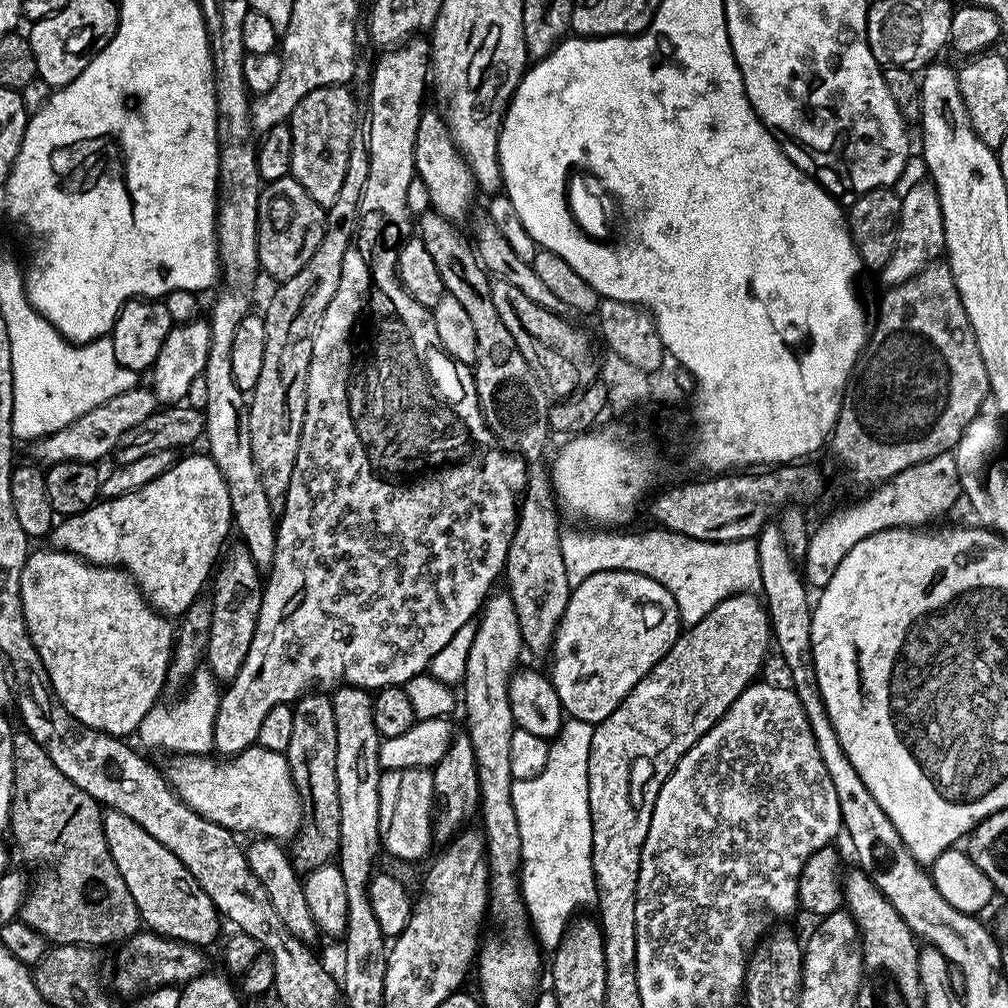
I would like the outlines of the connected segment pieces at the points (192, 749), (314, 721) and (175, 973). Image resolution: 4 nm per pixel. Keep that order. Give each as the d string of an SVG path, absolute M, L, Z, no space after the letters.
M211 671L195 675L186 694L176 703L158 702L139 723L137 735L144 738L148 746L162 746L173 755L209 755L215 744L213 742L214 722L220 708L222 695L219 683Z
M305 691L295 701L294 731L290 733L290 746L286 753L292 781L302 805L300 830L290 844L292 864L301 874L333 863L340 850L340 811L336 777L338 726L334 722L331 695L323 696L320 692L323 691Z
M141 930L136 935L130 937L115 949L116 957L112 960L112 988L113 993L122 992L128 994L165 986L183 986L190 983L194 978L205 975L203 947L171 940L165 936L159 936L157 932L151 930Z

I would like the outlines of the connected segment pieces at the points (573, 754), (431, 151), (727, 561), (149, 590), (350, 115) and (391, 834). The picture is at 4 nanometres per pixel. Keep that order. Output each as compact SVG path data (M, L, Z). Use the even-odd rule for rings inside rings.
M561 734L548 745L546 770L538 778L512 781L512 801L522 838L520 855L520 897L524 899L526 915L539 943L554 950L568 931L570 921L579 908L592 908L596 903L596 883L592 869L592 823L590 822L590 794L588 793L588 763L591 735Z
M426 110L420 115L418 138L416 139L416 175L426 184L429 191L431 211L442 214L448 220L460 222L470 212L468 203L472 195L477 195L476 179L465 157L456 147L452 133L448 130L447 119L432 110Z
M656 528L654 532L640 532L637 536L623 536L620 530L596 530L593 536L583 536L580 532L563 533L560 545L566 562L566 574L569 585L581 584L599 572L637 572L643 576L654 578L662 586L669 588L674 594L676 605L680 611L681 625L697 624L714 606L718 606L726 598L740 596L752 587L761 583L760 552L756 540L735 540L734 542L710 542L709 540L695 540L686 538L677 532Z
M184 456L180 461L169 463L158 478L146 482L133 492L123 492L121 496L101 499L73 516L65 516L50 533L51 547L61 552L71 552L73 556L87 560L89 564L119 566L132 571L131 579L140 583L144 596L160 612L169 612L180 618L192 604L201 599L200 591L204 582L209 581L222 555L222 549L229 539L228 531L234 528L230 494L224 475L211 456Z
M335 84L314 90L294 106L290 117L292 130L292 153L290 154L290 166L292 175L323 208L328 207L338 198L338 190L342 190L342 181L346 179L346 162L350 162L350 146L353 136L357 135L356 128L356 100L348 93L347 87Z
M427 768L385 771L380 778L380 843L383 851L400 860L420 860L434 844L434 782Z

